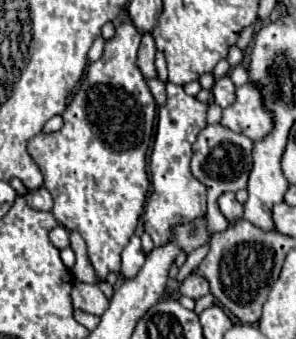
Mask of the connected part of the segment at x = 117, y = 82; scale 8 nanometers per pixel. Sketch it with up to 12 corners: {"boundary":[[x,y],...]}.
{"boundary":[[116,28],[58,132],[28,140],[102,280],[150,188],[156,102]]}

